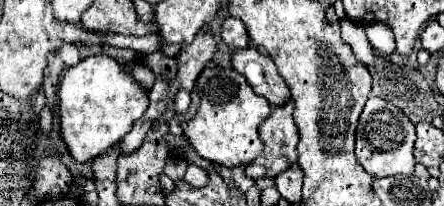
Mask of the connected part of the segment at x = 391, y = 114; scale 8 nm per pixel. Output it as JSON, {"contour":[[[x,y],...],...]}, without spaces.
{"contour":[[[373,96],[367,100],[359,116],[357,146],[355,146],[355,156],[367,172],[371,172],[375,178],[411,176],[417,164],[413,156],[415,140],[417,140],[415,124],[411,124],[411,120],[399,108],[395,108],[391,102],[379,96]]]}

